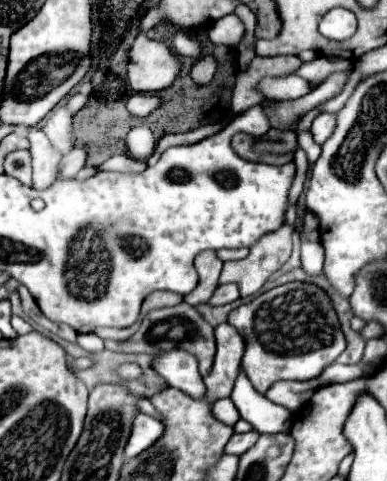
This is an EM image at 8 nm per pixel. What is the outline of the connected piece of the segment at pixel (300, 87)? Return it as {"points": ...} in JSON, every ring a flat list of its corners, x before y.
{"points":[[290,75,290,77,264,77,258,83,258,93,264,95,264,99,296,99,302,97,306,93,310,93,308,81,298,77,298,75]]}

